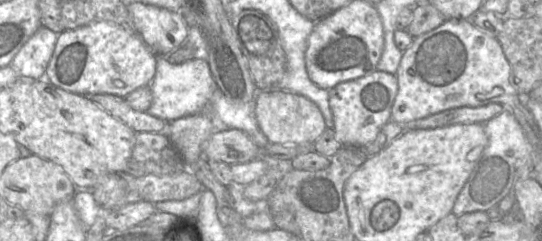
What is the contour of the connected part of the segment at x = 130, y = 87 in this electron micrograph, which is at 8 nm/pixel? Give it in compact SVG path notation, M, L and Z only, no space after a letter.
M98 21L58 34L45 80L72 93L112 94L124 98L151 83L155 76L157 58L158 55L140 36L115 23Z

